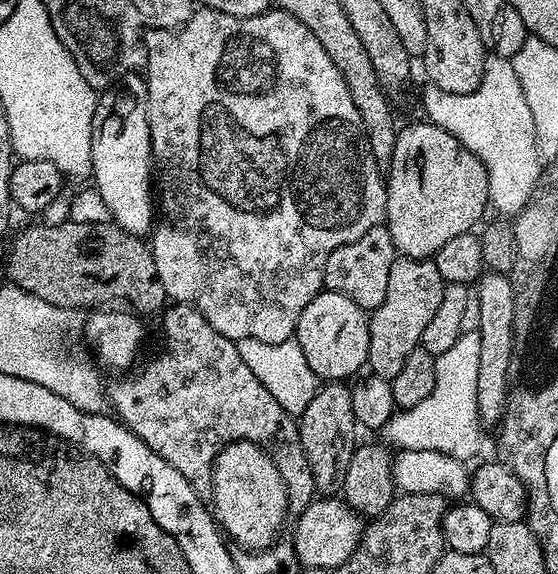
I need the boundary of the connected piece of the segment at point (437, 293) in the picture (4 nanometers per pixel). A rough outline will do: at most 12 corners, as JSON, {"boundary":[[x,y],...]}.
{"boundary":[[397,257],[368,321],[366,367],[389,381],[442,302],[432,259]]}

